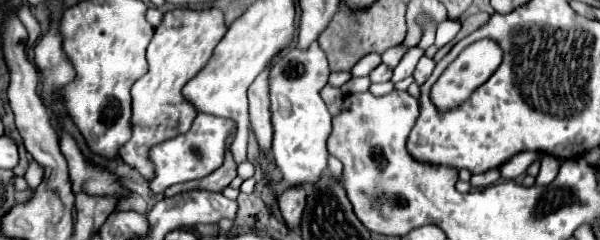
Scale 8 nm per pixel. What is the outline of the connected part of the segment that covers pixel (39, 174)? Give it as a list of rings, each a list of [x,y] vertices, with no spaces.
[[[31,161],[29,169],[27,169],[27,173],[25,173],[25,179],[27,179],[29,187],[33,187],[33,189],[35,189],[37,185],[41,185],[43,177],[45,177],[45,173],[43,173],[43,165],[39,165],[37,161]]]

